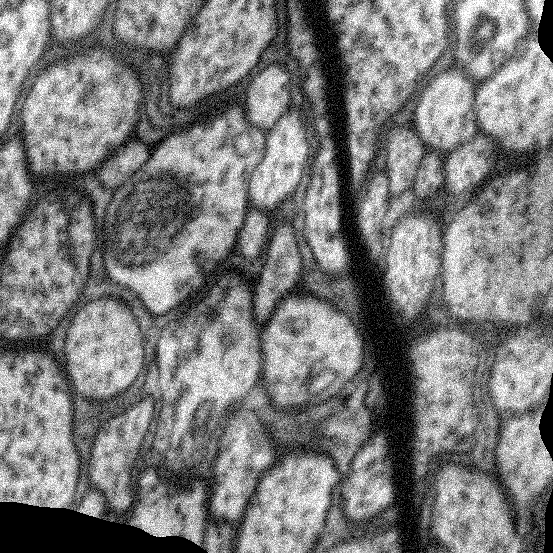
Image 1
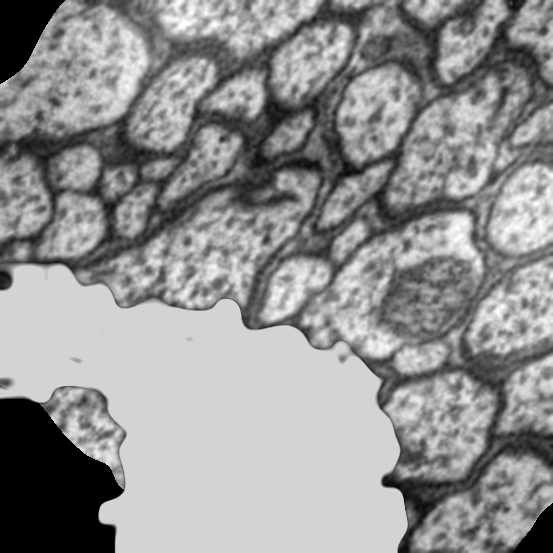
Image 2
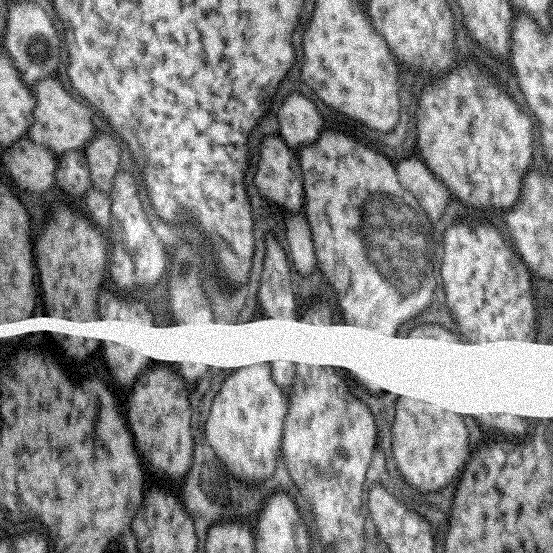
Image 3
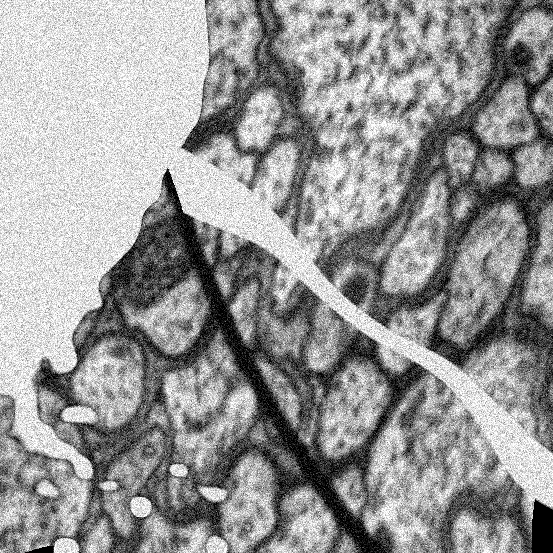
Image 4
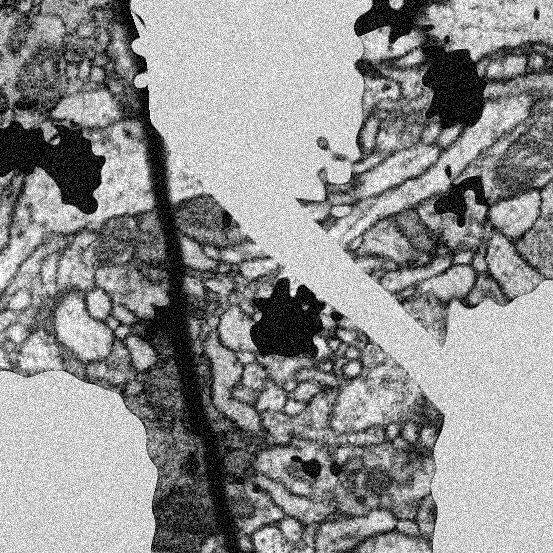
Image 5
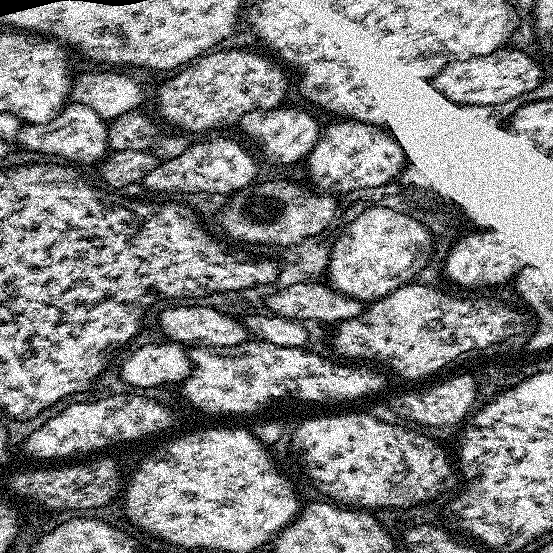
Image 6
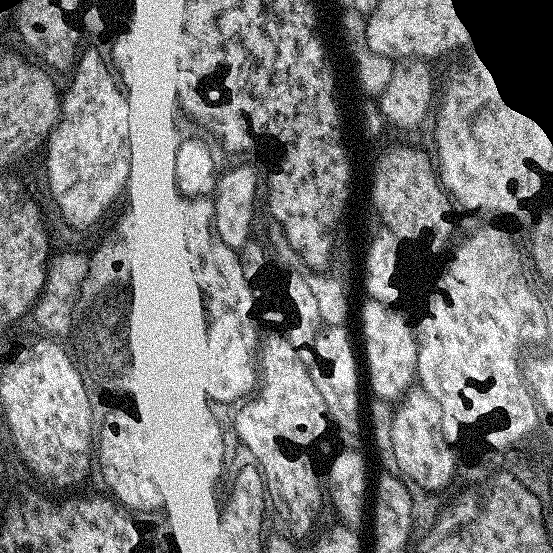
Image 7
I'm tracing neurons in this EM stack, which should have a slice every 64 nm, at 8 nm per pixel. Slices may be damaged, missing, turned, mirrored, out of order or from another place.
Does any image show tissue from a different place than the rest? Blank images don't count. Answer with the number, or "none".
5

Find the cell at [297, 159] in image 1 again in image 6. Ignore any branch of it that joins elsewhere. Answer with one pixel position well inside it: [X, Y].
[197, 325]

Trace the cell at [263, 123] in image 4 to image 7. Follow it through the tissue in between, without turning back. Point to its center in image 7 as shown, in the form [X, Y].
[194, 171]

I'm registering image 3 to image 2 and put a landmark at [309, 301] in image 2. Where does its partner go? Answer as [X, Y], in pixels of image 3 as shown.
[300, 174]

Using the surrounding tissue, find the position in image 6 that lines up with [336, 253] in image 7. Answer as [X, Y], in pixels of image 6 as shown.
[250, 253]

